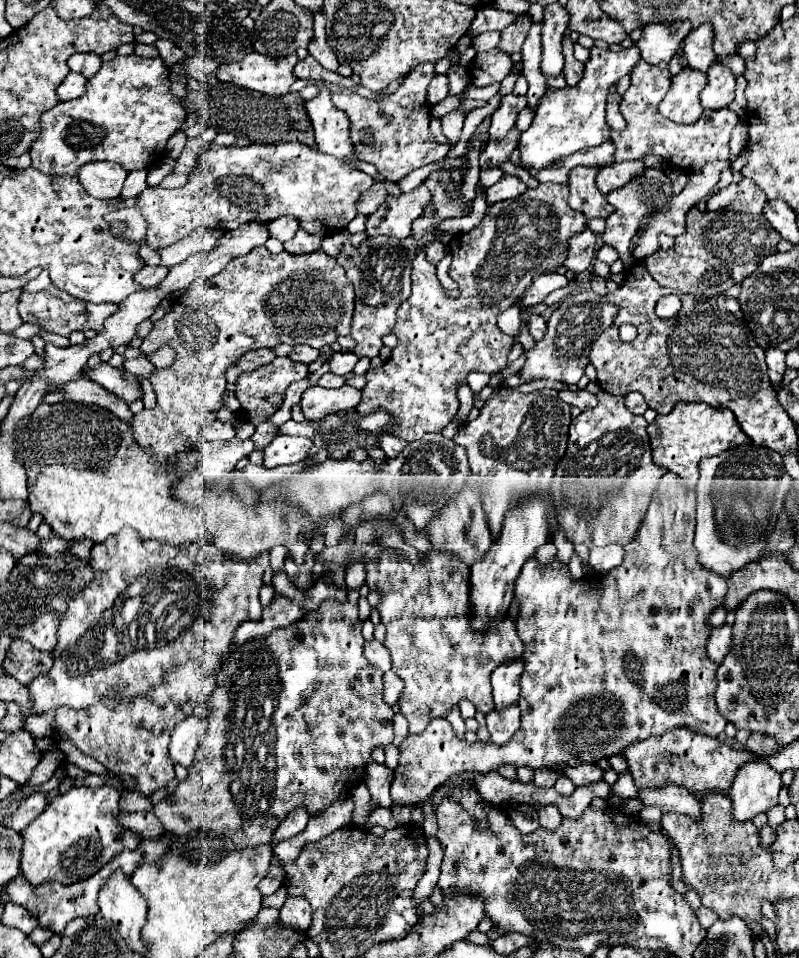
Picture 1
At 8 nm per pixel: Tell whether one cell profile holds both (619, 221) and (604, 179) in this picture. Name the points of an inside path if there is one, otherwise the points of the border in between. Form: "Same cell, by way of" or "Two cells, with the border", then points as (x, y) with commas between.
Two cells, with the border (606, 197), (610, 192), (615, 192), (630, 184), (632, 180), (637, 179), (638, 176), (641, 176), (649, 168)

